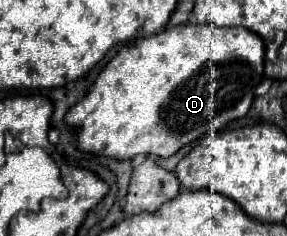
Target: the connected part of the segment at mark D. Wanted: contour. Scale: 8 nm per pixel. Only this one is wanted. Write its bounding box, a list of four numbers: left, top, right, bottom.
[64,24,264,160]

